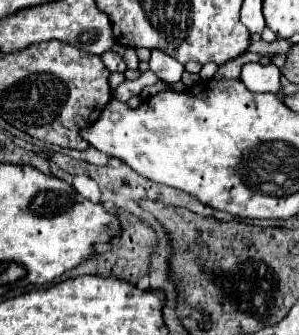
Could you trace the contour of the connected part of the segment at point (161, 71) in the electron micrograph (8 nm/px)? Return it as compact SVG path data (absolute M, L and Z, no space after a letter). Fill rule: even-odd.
M151 51L149 67L151 67L151 71L153 71L159 79L163 79L163 81L167 81L167 83L181 81L183 65L181 65L177 59L173 59L173 57L169 57L167 53L163 53L163 51Z

